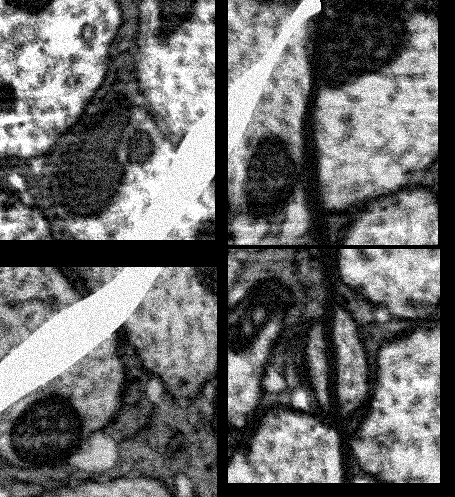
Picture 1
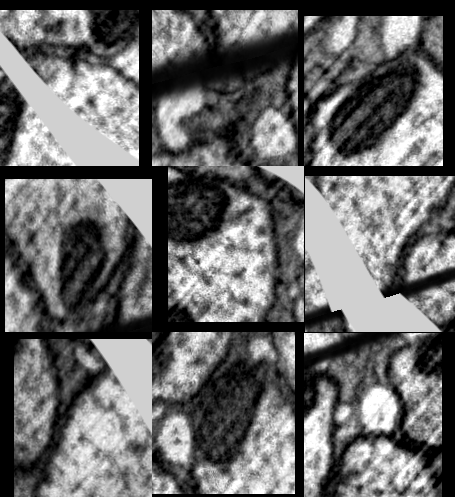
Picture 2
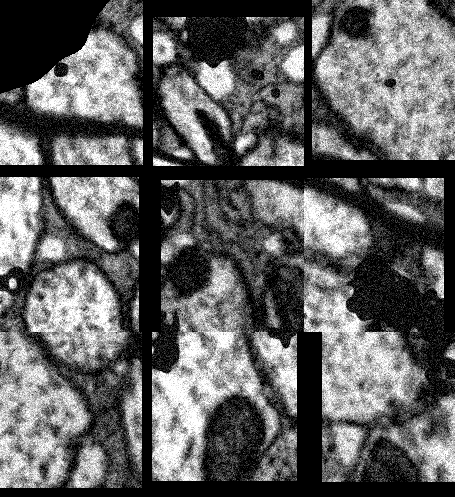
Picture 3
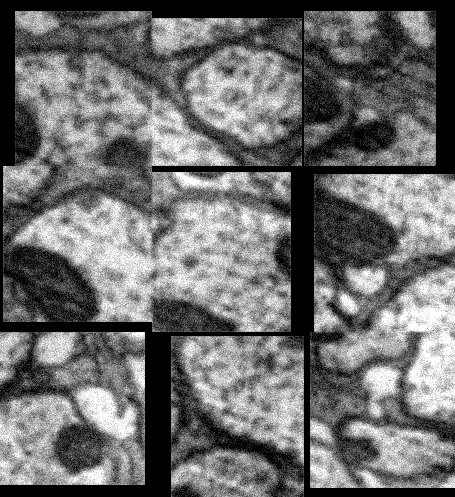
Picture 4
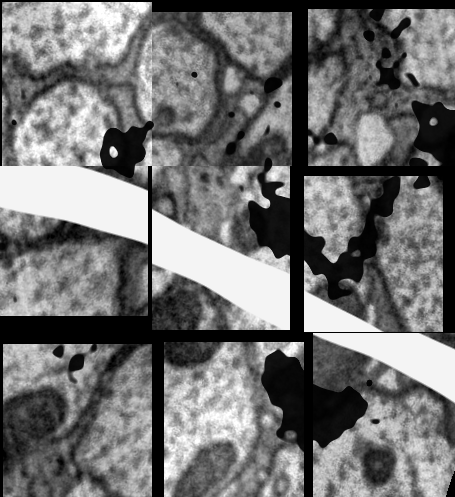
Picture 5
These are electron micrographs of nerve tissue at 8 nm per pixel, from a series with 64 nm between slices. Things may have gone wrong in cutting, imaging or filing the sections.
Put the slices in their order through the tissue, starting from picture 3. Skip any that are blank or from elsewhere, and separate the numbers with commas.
3, 2, 4, 5, 1

